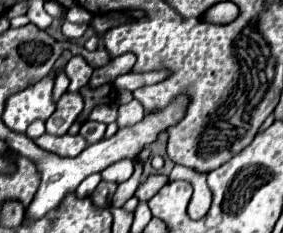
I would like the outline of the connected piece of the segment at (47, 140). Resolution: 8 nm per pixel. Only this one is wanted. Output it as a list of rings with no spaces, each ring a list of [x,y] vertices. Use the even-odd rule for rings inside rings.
[[[43,134],[39,138],[35,138],[35,144],[43,150],[49,150],[53,154],[59,156],[77,156],[88,146],[86,140],[79,134],[63,136],[54,136],[50,134]]]

